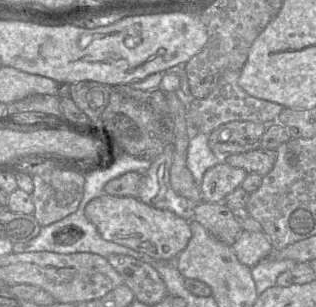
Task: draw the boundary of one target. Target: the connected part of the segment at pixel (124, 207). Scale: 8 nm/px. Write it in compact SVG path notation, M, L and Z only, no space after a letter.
M103 193L89 201L84 213L103 239L145 253L156 260L175 261L187 246L192 234L190 221L168 210L149 206L136 197Z

